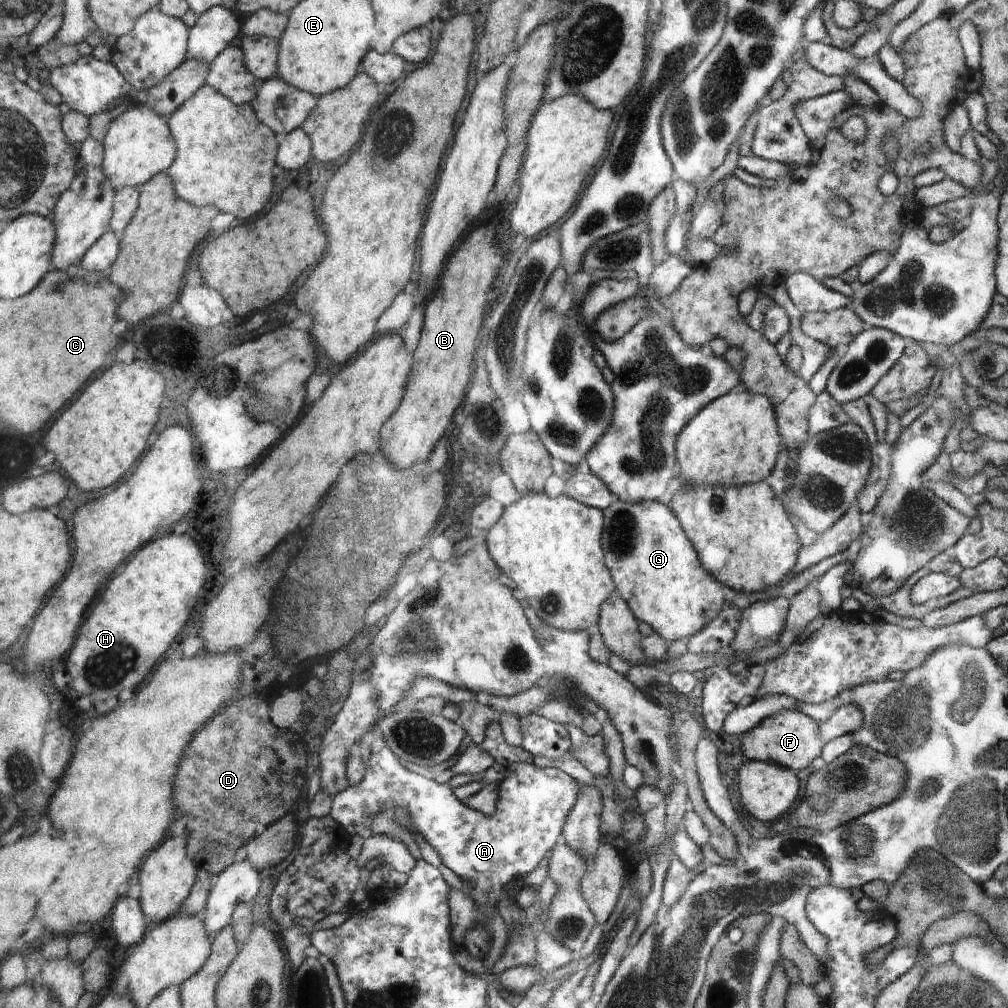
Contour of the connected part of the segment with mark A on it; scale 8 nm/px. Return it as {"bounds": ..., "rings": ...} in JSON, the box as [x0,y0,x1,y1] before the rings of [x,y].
{"bounds":[330,731,579,916],"rings":[[[378,731],[366,739],[370,743],[371,755],[364,778],[360,784],[350,786],[332,798],[330,818],[340,826],[358,824],[369,826],[376,820],[376,814],[386,808],[406,808],[412,816],[416,830],[438,852],[443,865],[470,886],[468,895],[484,916],[496,912],[498,896],[506,884],[510,884],[517,877],[526,877],[538,866],[546,852],[556,845],[556,840],[563,833],[567,818],[579,798],[579,783],[567,773],[556,767],[538,767],[533,763],[516,762],[506,767],[504,780],[497,785],[496,812],[492,816],[484,816],[465,806],[447,783],[438,783],[434,779],[424,778],[404,768],[402,761],[388,748],[388,744]]]}

